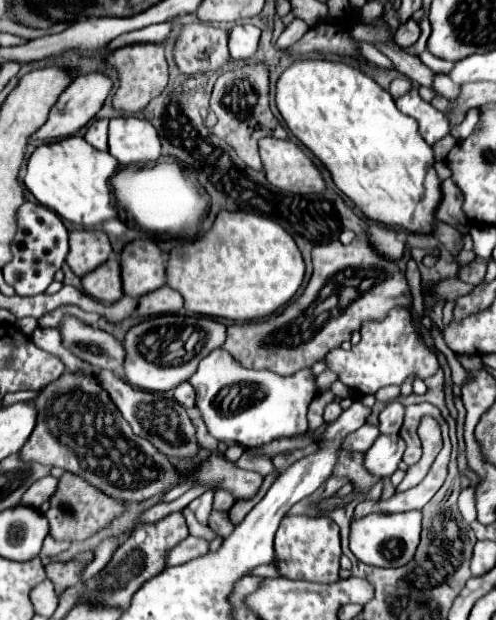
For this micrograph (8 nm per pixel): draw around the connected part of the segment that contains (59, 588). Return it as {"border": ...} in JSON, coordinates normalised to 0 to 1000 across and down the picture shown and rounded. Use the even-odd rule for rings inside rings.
{"border":[[[131,905],[131,908],[99,908],[91,911],[91,921],[95,921],[95,931],[107,937],[111,944],[111,953],[115,956],[127,956],[135,947],[159,940],[163,927],[167,927],[167,918],[175,915],[175,905]]]}

